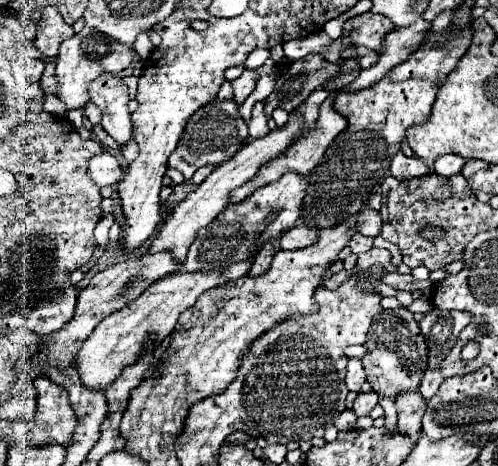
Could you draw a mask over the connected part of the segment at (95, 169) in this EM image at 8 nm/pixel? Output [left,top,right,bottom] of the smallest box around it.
[88,150,124,186]

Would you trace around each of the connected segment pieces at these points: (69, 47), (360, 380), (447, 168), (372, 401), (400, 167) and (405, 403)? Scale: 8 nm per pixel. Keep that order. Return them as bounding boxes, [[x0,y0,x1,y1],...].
[[56,26,136,110],[346,360,366,392],[434,154,464,176],[354,392,378,416],[390,152,430,180],[396,394,426,442]]

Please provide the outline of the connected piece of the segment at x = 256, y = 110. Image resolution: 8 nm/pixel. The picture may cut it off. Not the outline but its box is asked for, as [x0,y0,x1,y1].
[248,102,268,138]

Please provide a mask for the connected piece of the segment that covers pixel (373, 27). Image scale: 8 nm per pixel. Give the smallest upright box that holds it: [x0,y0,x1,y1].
[344,12,396,52]

